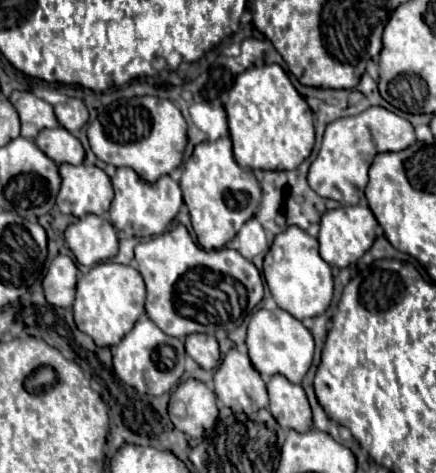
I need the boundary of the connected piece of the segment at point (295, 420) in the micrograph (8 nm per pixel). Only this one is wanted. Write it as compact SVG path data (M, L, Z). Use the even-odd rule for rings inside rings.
M276 374L268 380L268 394L270 412L284 430L306 432L312 428L312 410L300 384L292 384Z

